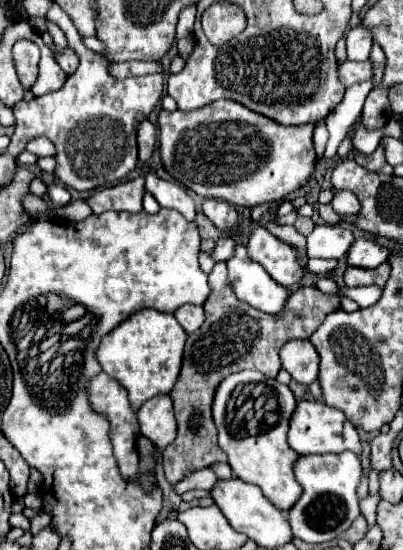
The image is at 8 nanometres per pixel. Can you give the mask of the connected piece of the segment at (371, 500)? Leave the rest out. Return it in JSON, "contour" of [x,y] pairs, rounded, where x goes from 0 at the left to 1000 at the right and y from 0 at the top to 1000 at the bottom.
{"contour":[[[931,898],[931,902],[911,902],[911,905],[901,905],[896,909],[896,935],[901,935],[901,942],[911,945],[911,960],[926,960],[926,953],[931,953],[931,927],[935,927],[935,913],[940,913],[945,905]]]}

